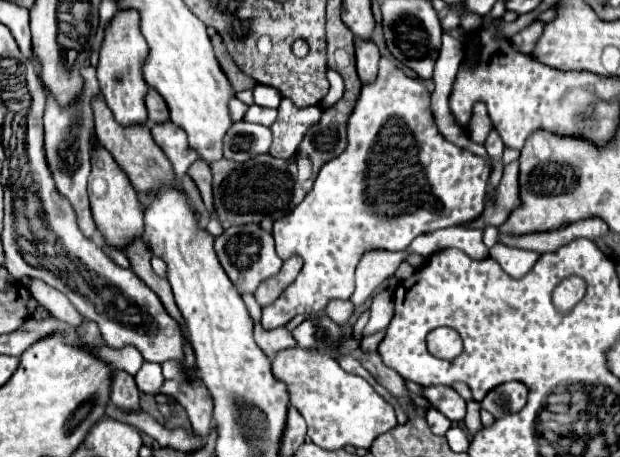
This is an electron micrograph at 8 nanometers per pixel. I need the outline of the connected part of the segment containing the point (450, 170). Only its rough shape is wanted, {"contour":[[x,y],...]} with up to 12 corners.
{"contour":[[382,58],[348,148],[274,222],[304,266],[262,328],[354,292],[364,250],[478,218],[490,166]]}

